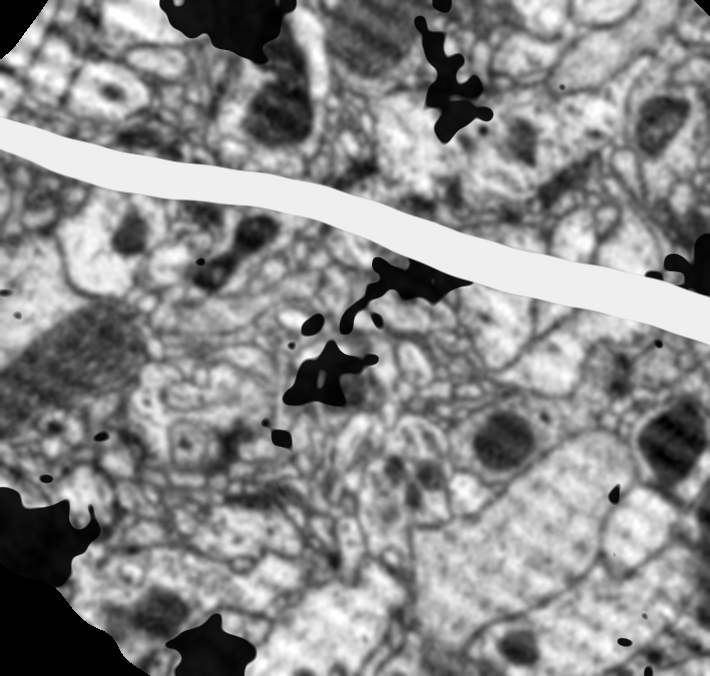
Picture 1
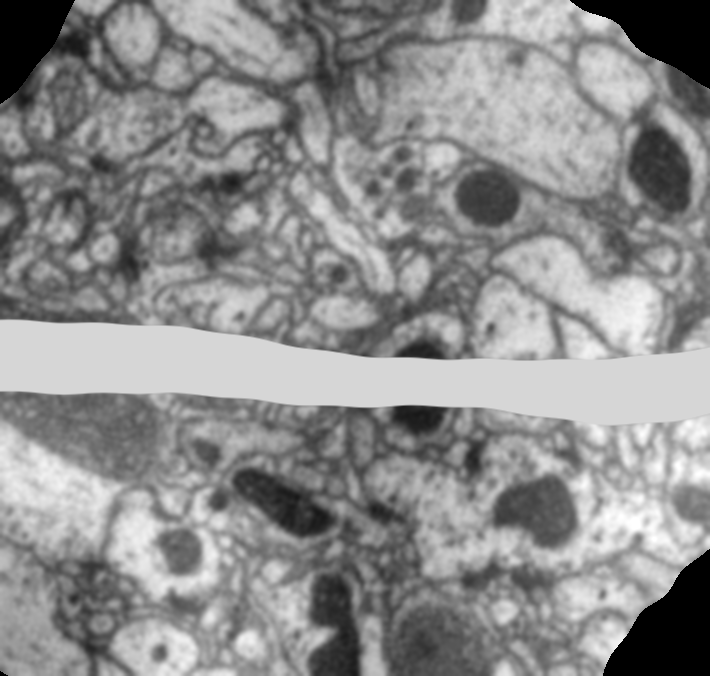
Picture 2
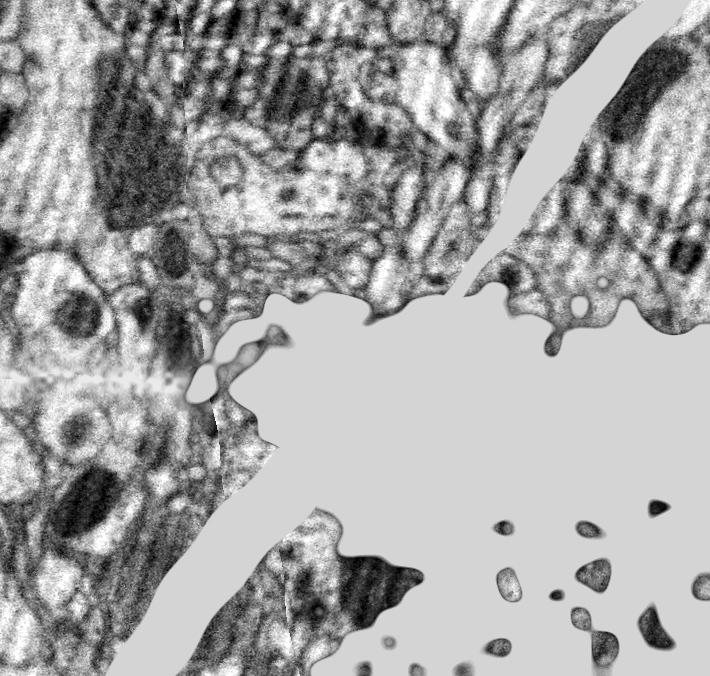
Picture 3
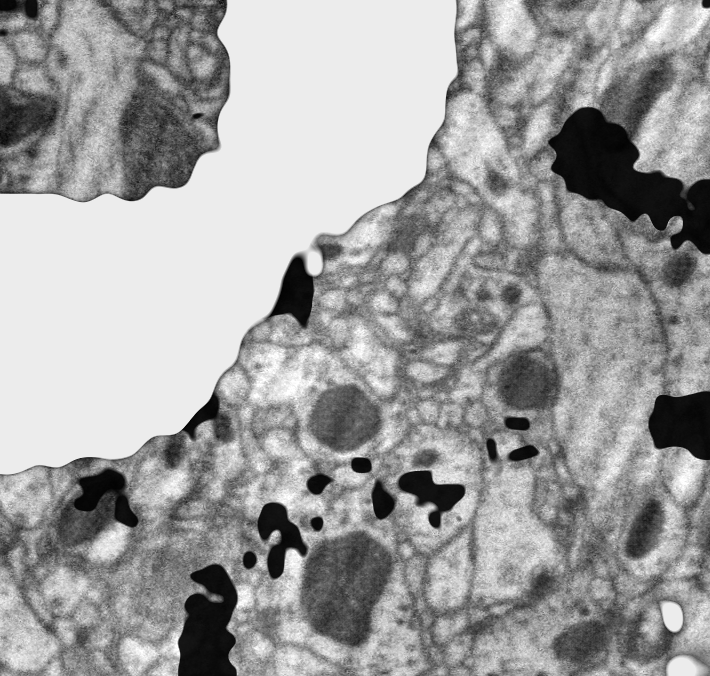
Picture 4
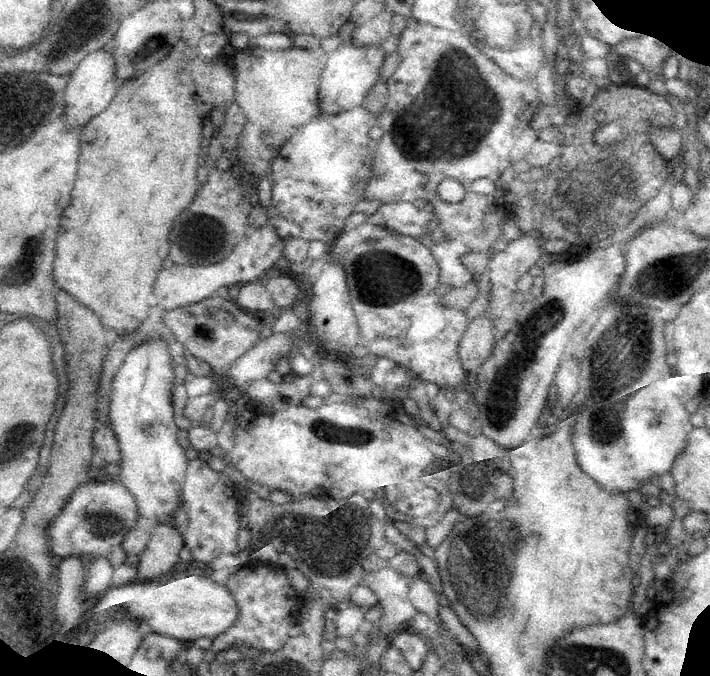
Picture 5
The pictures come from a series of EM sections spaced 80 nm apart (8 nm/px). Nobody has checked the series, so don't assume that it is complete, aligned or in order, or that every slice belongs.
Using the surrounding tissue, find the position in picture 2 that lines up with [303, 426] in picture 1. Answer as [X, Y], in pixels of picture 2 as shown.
[290, 247]

